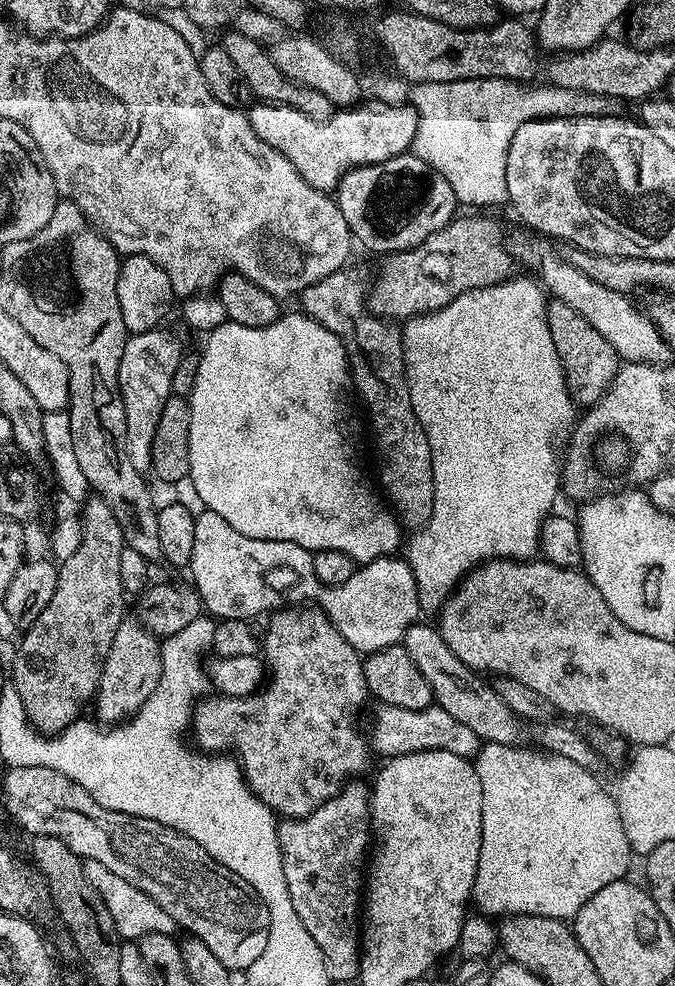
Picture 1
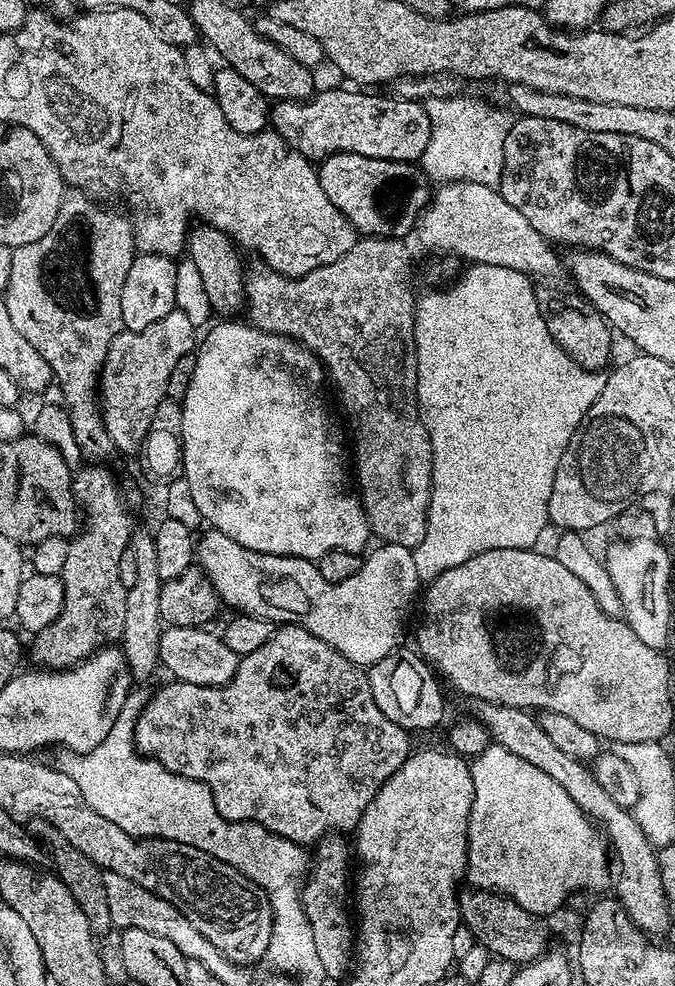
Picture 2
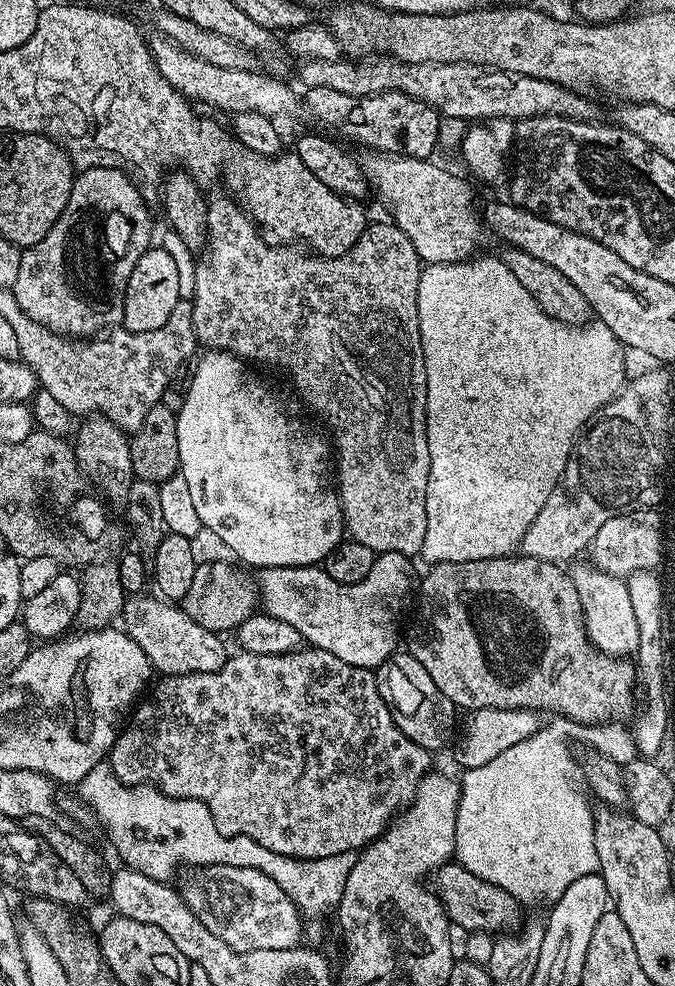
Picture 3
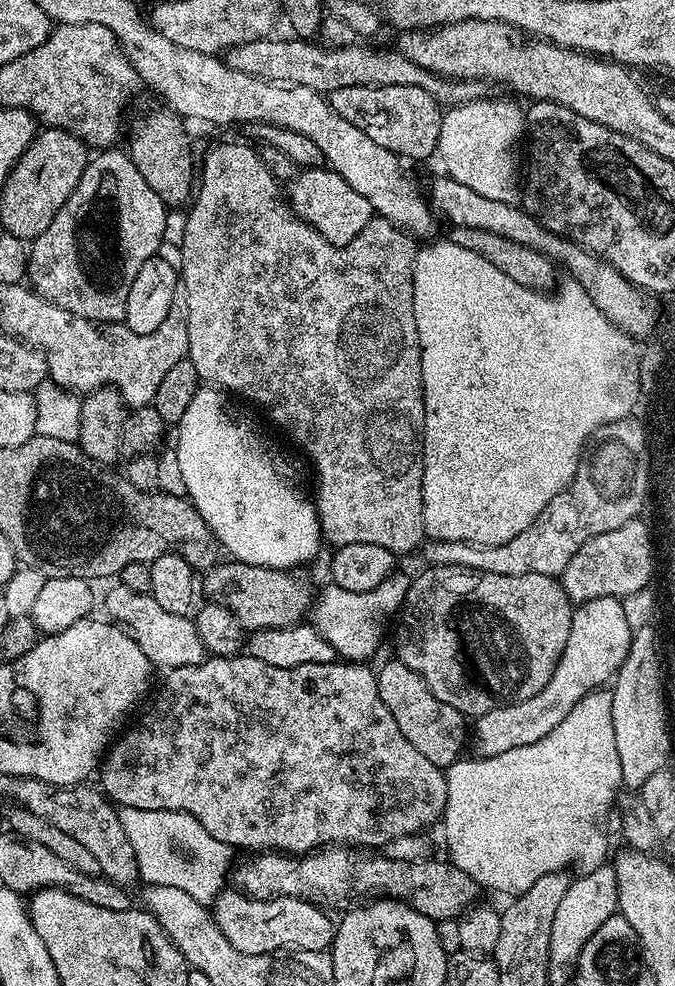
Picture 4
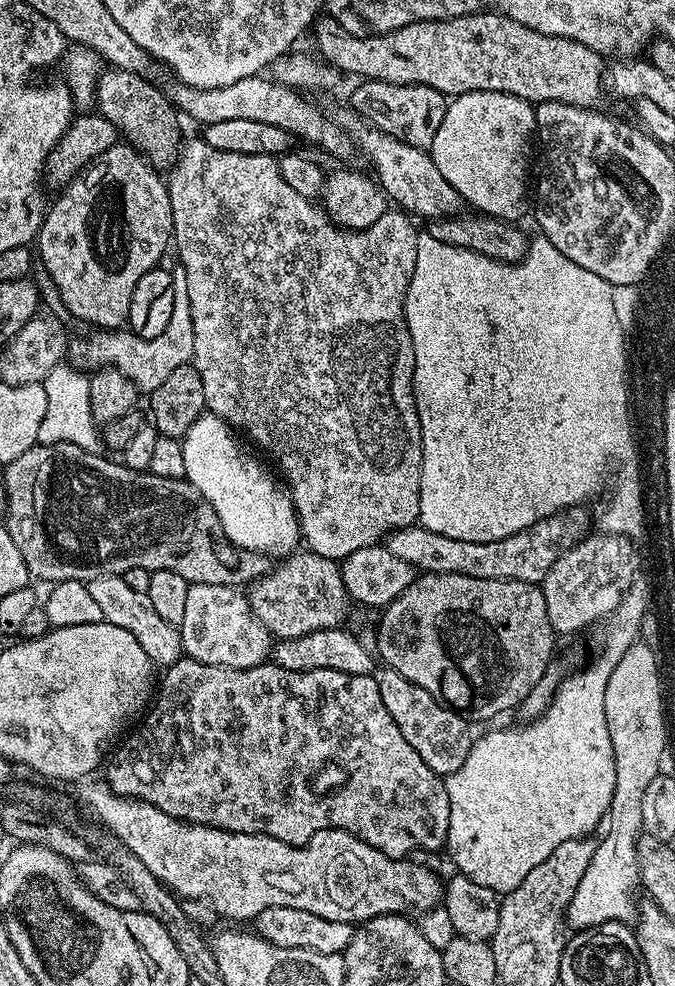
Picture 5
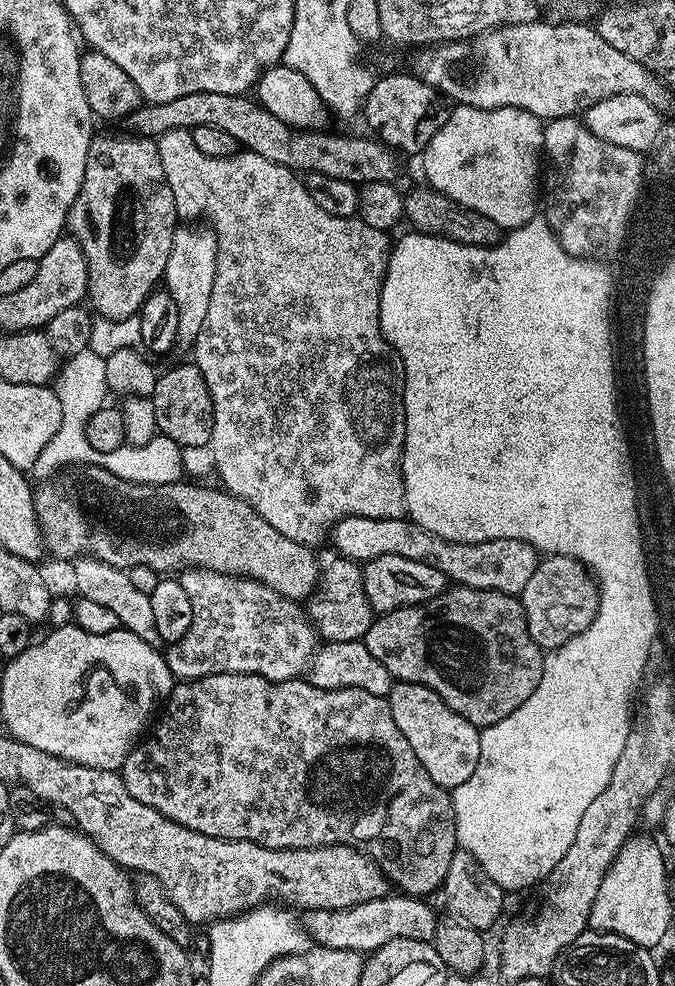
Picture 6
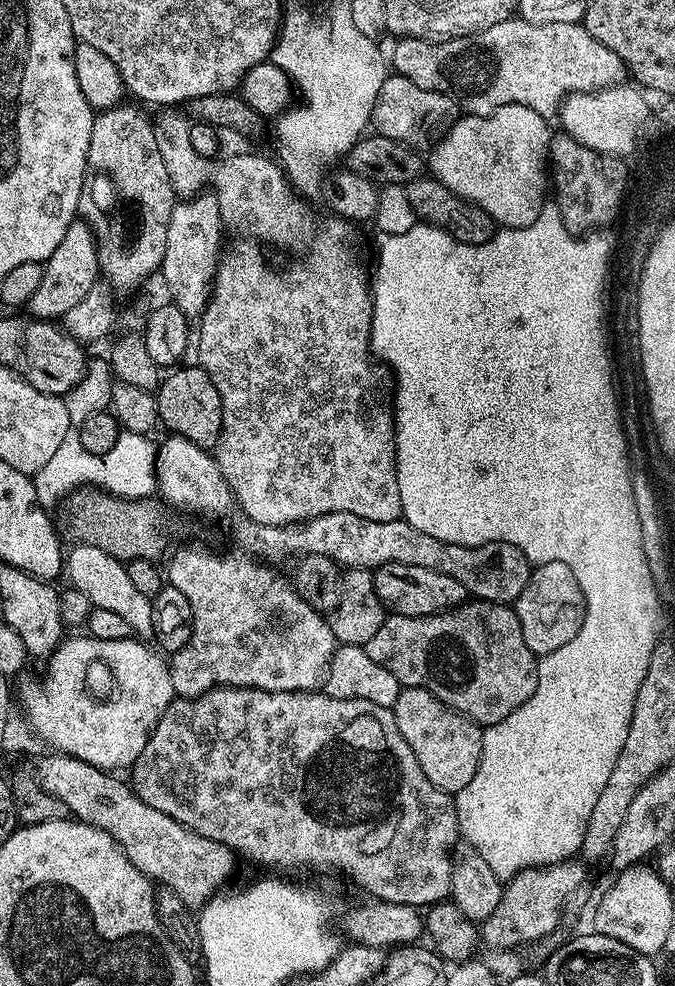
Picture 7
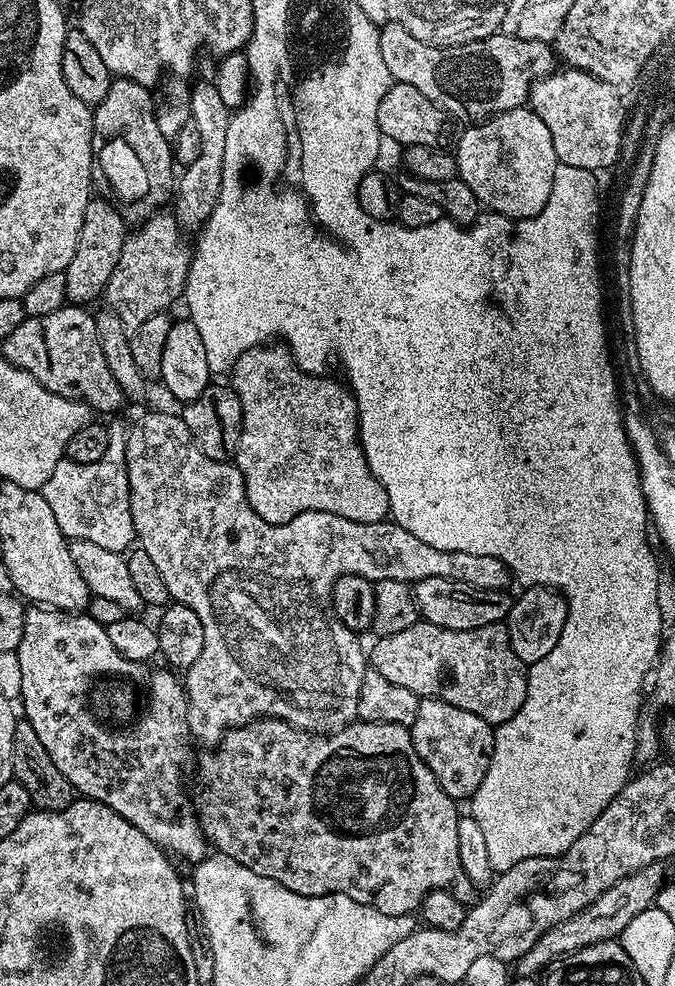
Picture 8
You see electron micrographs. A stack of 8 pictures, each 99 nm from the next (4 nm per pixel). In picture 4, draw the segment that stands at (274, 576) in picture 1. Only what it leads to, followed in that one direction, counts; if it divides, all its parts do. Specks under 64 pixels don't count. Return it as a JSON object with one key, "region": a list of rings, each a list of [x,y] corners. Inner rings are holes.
{"region":[[[394,572],[388,576],[386,581],[382,582],[381,586],[378,586],[372,591],[350,591],[343,590],[343,588],[336,584],[329,583],[328,588],[324,589],[321,594],[315,597],[313,601],[313,607],[311,611],[312,625],[319,630],[324,638],[333,646],[337,655],[344,660],[361,663],[368,661],[367,659],[372,657],[378,650],[386,626],[390,620],[396,615],[399,615],[401,608],[404,605],[405,596],[408,593],[411,579],[404,574]]]}

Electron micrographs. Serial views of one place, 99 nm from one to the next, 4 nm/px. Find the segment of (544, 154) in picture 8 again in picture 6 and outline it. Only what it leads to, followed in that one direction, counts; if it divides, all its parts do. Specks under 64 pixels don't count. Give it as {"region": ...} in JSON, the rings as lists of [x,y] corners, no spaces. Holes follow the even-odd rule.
{"region":[[[470,104],[453,107],[446,122],[424,147],[424,176],[427,187],[446,194],[454,203],[486,214],[502,230],[526,226],[538,215],[538,177],[542,172],[544,124],[524,108],[475,108]]]}

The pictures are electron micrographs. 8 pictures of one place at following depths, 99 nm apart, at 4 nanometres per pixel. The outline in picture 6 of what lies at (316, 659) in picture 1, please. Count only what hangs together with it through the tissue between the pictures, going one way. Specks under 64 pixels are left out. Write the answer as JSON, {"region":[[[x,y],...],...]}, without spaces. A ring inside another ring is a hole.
{"region":[[[210,674],[203,676],[197,680],[185,680],[176,682],[171,685],[172,693],[168,696],[168,701],[164,704],[164,713],[155,721],[154,727],[133,747],[128,753],[128,757],[124,760],[122,775],[124,777],[124,785],[126,790],[130,790],[130,794],[134,794],[134,798],[138,798],[138,802],[142,802],[146,806],[150,806],[154,810],[158,810],[166,818],[170,818],[174,822],[178,822],[182,826],[186,826],[190,830],[198,830],[198,834],[206,834],[210,838],[222,838],[223,840],[249,840],[255,844],[261,844],[263,848],[321,848],[324,844],[347,844],[355,846],[364,853],[370,860],[375,860],[376,865],[384,872],[385,877],[389,881],[400,884],[401,891],[410,896],[418,896],[421,898],[431,897],[431,892],[441,887],[446,878],[446,870],[450,870],[450,862],[454,858],[454,854],[458,850],[456,842],[456,815],[452,809],[452,798],[449,789],[438,786],[438,782],[434,782],[434,778],[430,778],[430,774],[426,774],[426,769],[422,767],[422,762],[418,762],[418,758],[414,755],[414,750],[410,750],[410,742],[406,742],[406,738],[402,734],[402,730],[398,730],[398,726],[394,722],[394,714],[390,714],[390,706],[387,699],[378,694],[370,694],[370,690],[362,690],[361,688],[316,688],[313,684],[308,683],[307,679],[297,678],[295,680],[268,680],[265,676],[255,676],[254,674]]]}

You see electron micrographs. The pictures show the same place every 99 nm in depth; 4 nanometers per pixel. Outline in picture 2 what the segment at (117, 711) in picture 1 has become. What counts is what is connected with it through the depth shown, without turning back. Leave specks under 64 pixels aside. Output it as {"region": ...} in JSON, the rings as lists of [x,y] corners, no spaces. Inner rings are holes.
{"region":[[[137,527],[132,534],[130,550],[138,562],[138,578],[134,586],[130,586],[126,594],[126,622],[120,635],[119,643],[128,668],[132,671],[133,677],[137,681],[144,680],[160,664],[160,633],[162,631],[162,621],[160,619],[160,607],[158,598],[160,597],[161,579],[158,574],[158,554],[154,554],[154,535],[144,528]]]}

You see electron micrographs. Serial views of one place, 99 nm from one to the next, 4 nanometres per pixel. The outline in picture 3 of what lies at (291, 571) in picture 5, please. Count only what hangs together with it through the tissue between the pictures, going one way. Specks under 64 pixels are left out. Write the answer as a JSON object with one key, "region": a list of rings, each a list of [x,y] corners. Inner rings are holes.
{"region":[[[224,560],[197,563],[190,590],[186,590],[182,601],[187,616],[194,618],[198,626],[217,634],[231,633],[238,626],[242,626],[246,618],[257,615],[258,612],[257,581],[252,576],[248,577],[249,573],[243,567],[232,564],[227,564]]]}

